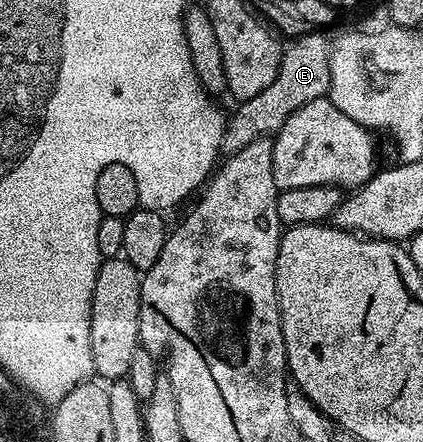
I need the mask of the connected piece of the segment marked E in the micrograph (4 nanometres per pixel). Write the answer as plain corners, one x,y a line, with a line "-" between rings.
311,34
308,36
300,36
289,41
290,45
285,45
282,53
282,61
280,62
280,70
276,74
276,78
272,78
272,86
260,90
260,94
256,94
256,98
248,98
241,101
237,105
238,109
234,113
229,113
226,120
226,129
222,135
222,152
229,154
236,150
244,150
244,146
248,146
248,142
256,142
256,138
261,136
273,137
284,126
284,122
288,122
288,118
296,110
300,110
300,106
308,106
308,102
313,100
321,100
330,91
330,49
331,41
325,40
325,35

